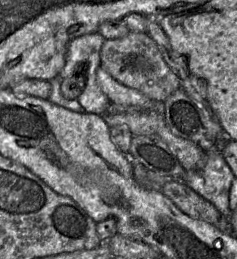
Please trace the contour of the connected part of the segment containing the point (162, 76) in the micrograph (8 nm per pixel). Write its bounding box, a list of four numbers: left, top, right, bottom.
[99,31,181,104]

